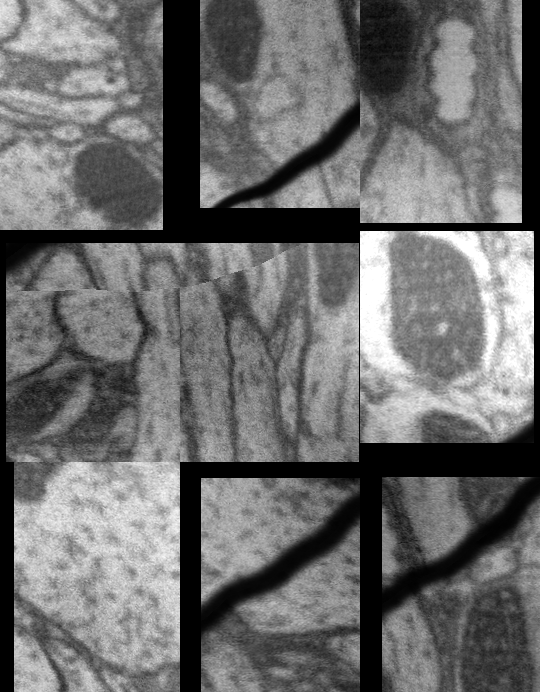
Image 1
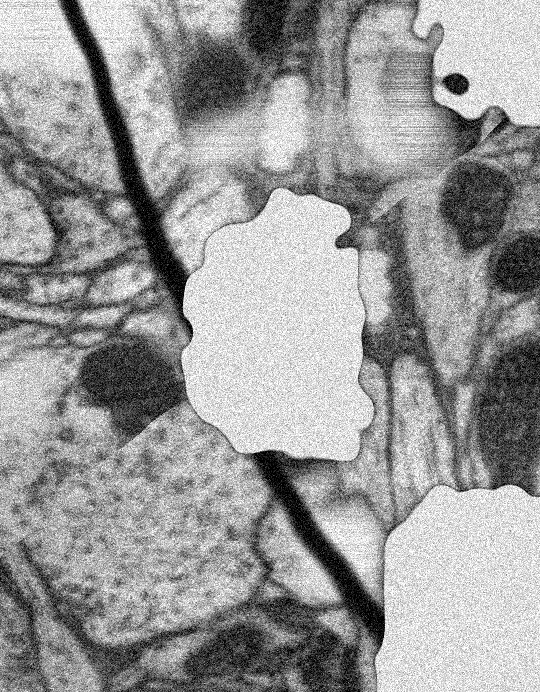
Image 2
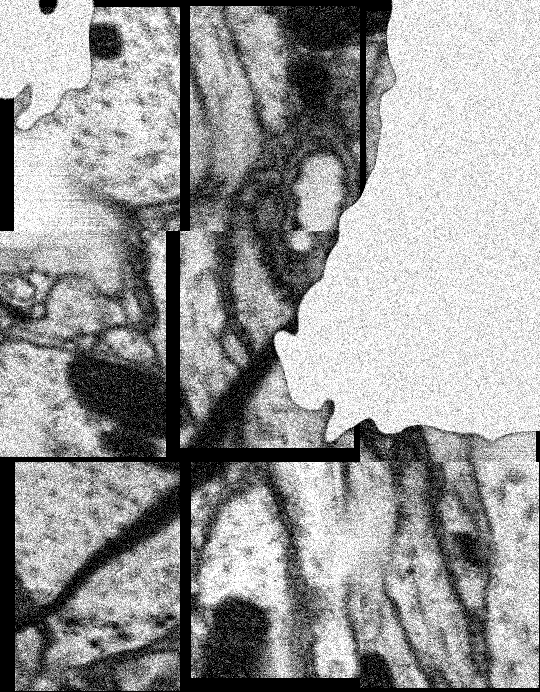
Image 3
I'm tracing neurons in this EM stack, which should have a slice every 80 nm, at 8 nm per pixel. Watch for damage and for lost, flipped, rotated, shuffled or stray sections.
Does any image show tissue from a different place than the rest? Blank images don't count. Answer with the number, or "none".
none

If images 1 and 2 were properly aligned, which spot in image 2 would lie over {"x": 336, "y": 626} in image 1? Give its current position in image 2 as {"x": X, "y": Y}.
{"x": 160, "y": 628}

